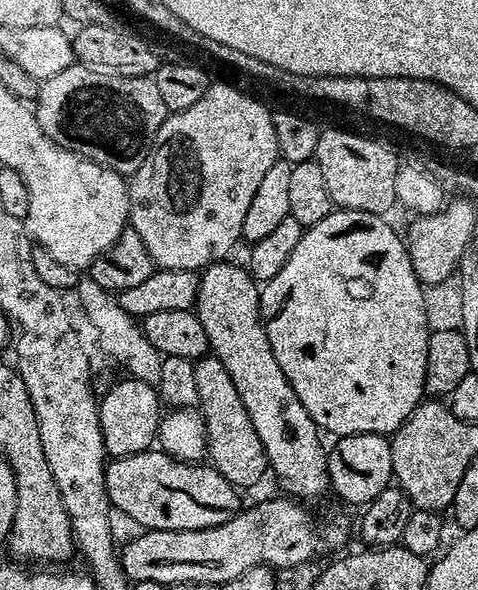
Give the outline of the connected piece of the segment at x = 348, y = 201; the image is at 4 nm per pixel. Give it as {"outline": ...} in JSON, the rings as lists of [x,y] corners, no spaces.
{"outline":[[[320,130],[314,161],[321,165],[325,186],[336,208],[345,211],[364,211],[386,216],[390,207],[396,206],[397,169],[401,162],[383,143],[354,135],[351,131]]]}

